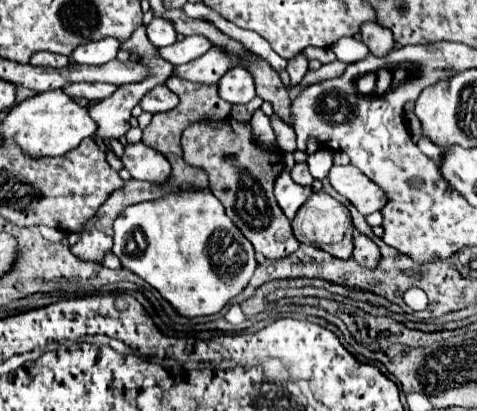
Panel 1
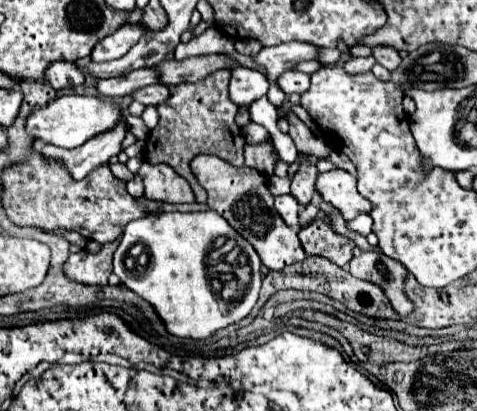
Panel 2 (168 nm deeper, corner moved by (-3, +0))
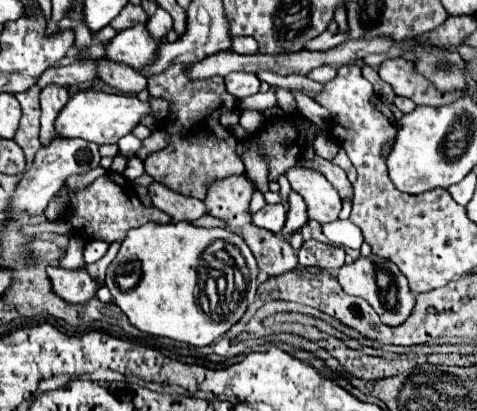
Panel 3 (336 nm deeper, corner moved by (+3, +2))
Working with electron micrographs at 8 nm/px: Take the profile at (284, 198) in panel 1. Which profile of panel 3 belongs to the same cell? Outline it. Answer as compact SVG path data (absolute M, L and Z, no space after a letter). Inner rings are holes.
M275 203L275 205L265 205L263 209L259 209L253 215L253 223L257 227L269 229L273 233L281 233L283 225L285 225L285 217L287 217L287 209L283 203Z

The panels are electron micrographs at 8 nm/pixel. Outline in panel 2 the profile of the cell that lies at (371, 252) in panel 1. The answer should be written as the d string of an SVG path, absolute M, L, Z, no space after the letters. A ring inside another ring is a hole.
M363 251L351 259L347 271L357 279L379 285L387 295L393 311L401 317L407 317L415 309L413 301L405 293L407 269L403 263L389 259L379 251Z

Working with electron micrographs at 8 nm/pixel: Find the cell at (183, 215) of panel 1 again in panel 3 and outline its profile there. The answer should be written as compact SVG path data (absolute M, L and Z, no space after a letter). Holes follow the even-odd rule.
M189 221L181 223L149 223L137 229L129 229L127 237L121 241L121 249L107 269L105 285L109 287L113 301L129 317L131 325L139 331L159 337L169 337L173 341L189 345L209 345L231 325L235 325L247 301L215 301L211 305L209 297L199 299L199 263L201 253L215 239L231 241L227 229L195 227Z

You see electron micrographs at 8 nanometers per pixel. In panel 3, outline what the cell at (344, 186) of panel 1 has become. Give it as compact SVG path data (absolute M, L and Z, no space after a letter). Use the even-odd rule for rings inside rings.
M305 167L287 169L285 175L291 187L303 195L307 203L307 213L311 219L319 223L329 223L339 217L341 197L337 189L329 185L325 175L317 173L315 169L305 169Z

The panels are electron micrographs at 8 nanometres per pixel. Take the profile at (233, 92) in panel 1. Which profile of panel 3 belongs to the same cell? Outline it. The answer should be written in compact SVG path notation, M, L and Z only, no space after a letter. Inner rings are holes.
M229 73L225 77L225 85L227 91L235 97L235 99L245 99L249 95L259 93L259 79L253 73Z

